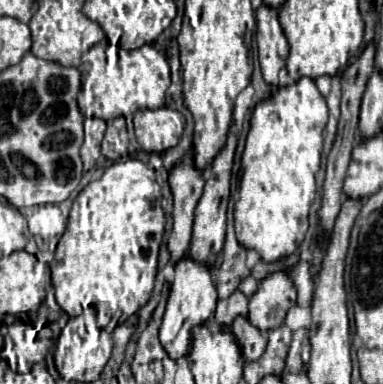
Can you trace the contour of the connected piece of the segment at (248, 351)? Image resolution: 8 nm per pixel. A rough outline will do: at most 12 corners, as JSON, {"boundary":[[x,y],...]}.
{"boundary":[[248,316],[232,322],[242,356],[258,360],[266,350],[266,336]]}

